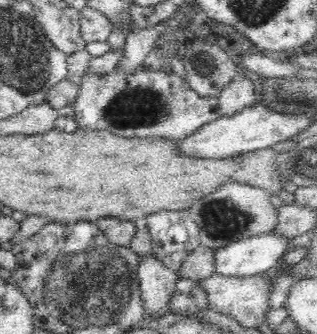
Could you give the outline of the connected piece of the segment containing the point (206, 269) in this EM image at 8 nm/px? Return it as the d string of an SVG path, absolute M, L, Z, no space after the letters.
M199 245L197 250L191 252L185 262L183 270L177 272L181 278L190 279L193 282L203 282L207 278L217 275L217 259L215 249Z

